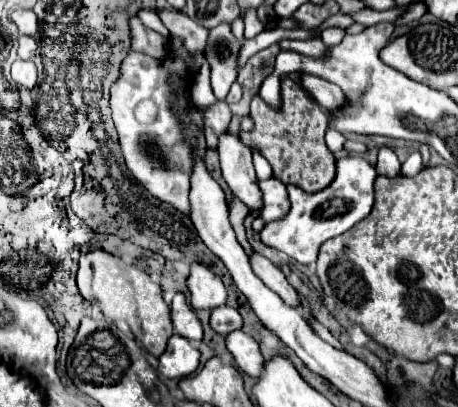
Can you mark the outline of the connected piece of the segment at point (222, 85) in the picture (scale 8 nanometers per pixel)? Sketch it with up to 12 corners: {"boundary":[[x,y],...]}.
{"boundary":[[230,26],[210,30],[204,56],[212,90],[224,100],[238,76],[238,40]]}

